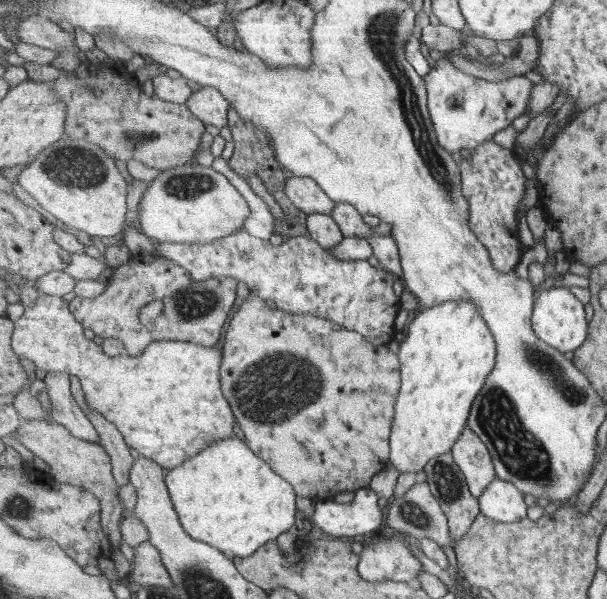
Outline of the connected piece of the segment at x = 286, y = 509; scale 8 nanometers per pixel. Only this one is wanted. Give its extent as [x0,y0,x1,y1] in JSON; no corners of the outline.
[166,436,301,558]

